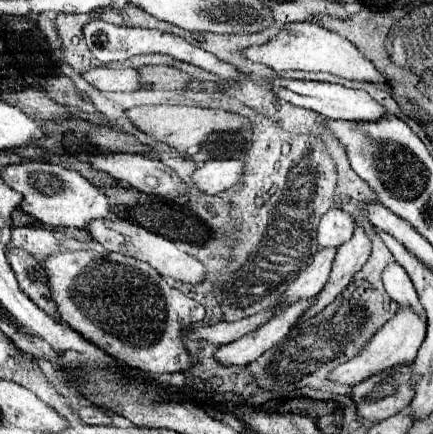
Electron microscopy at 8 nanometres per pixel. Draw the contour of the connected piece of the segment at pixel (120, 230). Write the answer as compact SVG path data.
M104 218L104 220L92 220L92 224L88 224L86 228L90 232L90 236L102 244L108 252L120 252L120 254L126 254L126 256L132 256L136 260L142 260L146 264L150 264L154 270L160 272L160 276L164 278L174 278L174 280L182 280L182 282L190 282L190 284L198 284L202 282L206 270L204 266L194 260L192 256L188 256L186 252L178 250L170 240L138 226L138 224L132 224L128 220L122 220L122 218Z

